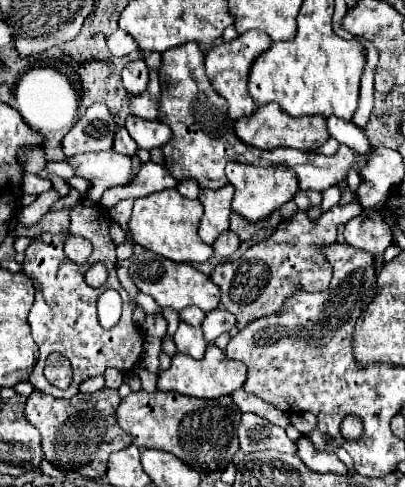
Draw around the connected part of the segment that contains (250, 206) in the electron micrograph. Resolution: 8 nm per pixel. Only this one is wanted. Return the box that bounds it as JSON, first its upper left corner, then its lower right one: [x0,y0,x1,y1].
[225,162,297,222]

